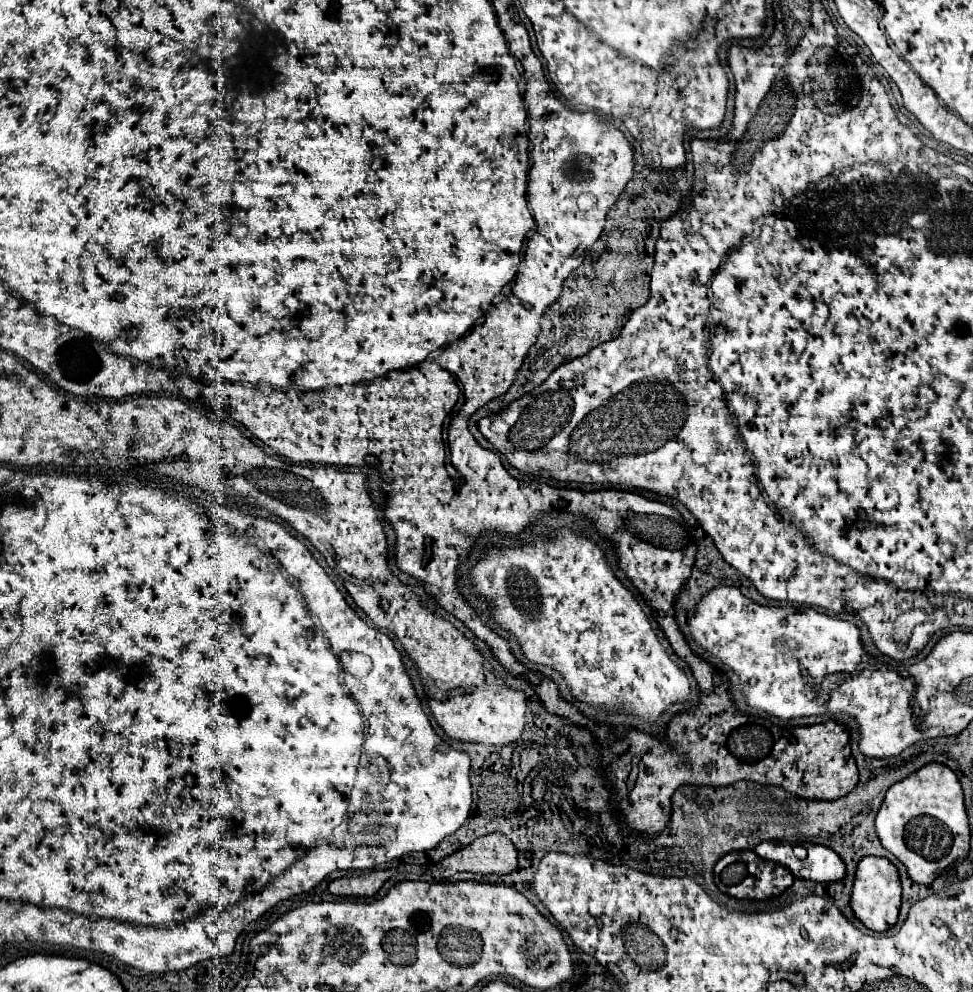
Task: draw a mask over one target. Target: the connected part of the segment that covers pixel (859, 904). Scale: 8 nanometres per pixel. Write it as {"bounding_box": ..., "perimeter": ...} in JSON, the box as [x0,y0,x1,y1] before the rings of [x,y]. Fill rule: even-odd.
{"bounding_box":[851,857,901,931],"perimeter":[[[863,857],[857,863],[855,881],[851,889],[851,909],[855,917],[871,931],[887,931],[891,925],[895,925],[897,915],[901,907],[901,881],[897,867],[883,857]]]}

